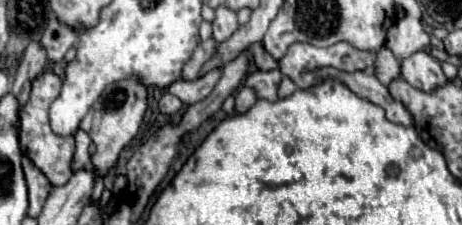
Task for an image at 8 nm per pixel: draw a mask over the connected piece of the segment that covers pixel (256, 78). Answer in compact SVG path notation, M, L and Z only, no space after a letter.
M279 69L273 71L253 71L245 79L247 87L253 87L257 97L275 101L277 99L277 87L279 87Z

